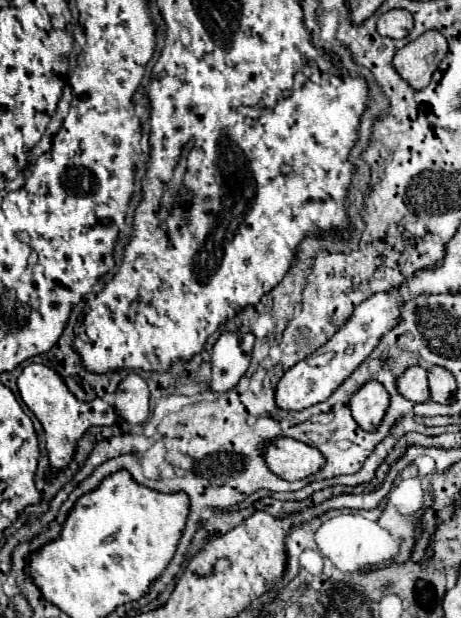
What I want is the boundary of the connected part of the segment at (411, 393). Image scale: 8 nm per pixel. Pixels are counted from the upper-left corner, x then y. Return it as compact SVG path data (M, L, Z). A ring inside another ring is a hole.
M409 367L405 375L401 375L401 379L397 381L397 389L405 399L413 403L425 403L431 399L427 371L423 367Z

